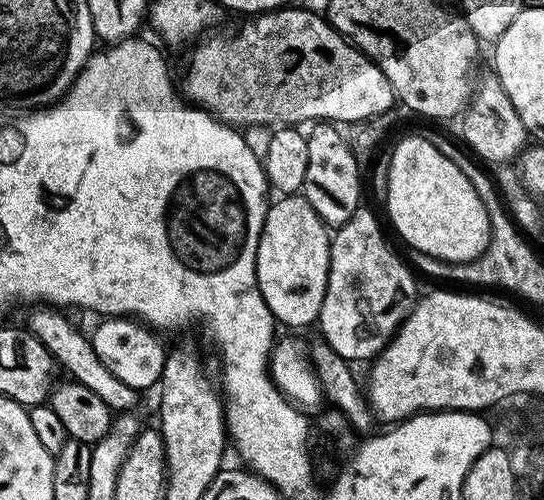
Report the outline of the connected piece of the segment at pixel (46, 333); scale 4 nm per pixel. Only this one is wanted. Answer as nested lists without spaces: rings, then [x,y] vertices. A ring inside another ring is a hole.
[[[39,304],[28,310],[30,311],[26,314],[24,322],[26,329],[38,336],[38,339],[49,348],[56,363],[62,369],[64,367],[74,381],[92,388],[105,404],[109,404],[113,412],[129,412],[136,409],[135,406],[140,398],[138,391],[129,388],[127,384],[122,384],[121,380],[105,368],[94,352],[90,339],[85,334],[82,335],[70,320],[62,315],[64,313],[60,309]]]

